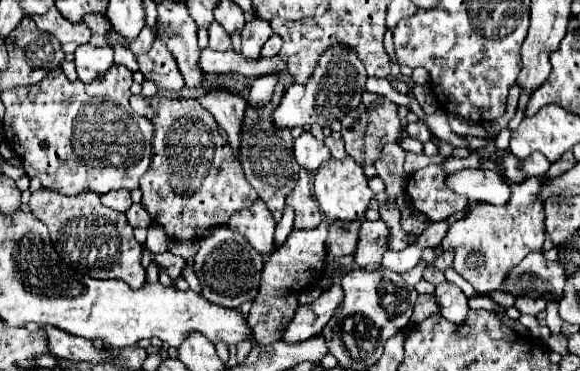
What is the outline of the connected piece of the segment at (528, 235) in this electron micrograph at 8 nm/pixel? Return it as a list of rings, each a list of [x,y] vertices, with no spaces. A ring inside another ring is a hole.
[[[537,177],[533,179],[525,179],[521,185],[515,185],[511,181],[507,181],[511,187],[511,201],[505,207],[495,207],[489,203],[477,203],[471,205],[471,211],[465,219],[451,223],[447,235],[441,241],[441,247],[445,251],[455,251],[455,261],[453,261],[453,269],[467,279],[473,289],[479,295],[489,295],[495,291],[503,289],[503,279],[507,279],[511,267],[517,267],[529,253],[533,251],[543,251],[543,241],[545,241],[545,225],[543,225],[543,203],[539,199],[539,191],[541,191],[541,181]]]

